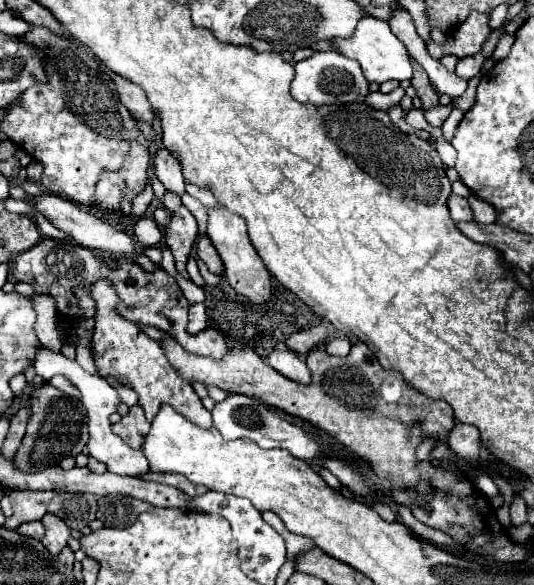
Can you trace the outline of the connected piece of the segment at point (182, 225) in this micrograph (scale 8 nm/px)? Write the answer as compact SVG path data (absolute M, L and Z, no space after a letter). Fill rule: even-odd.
M178 209L170 213L170 223L164 229L164 241L176 259L178 273L186 279L190 279L186 273L186 263L190 259L190 251L194 247L196 237L198 237L196 219L188 209Z

